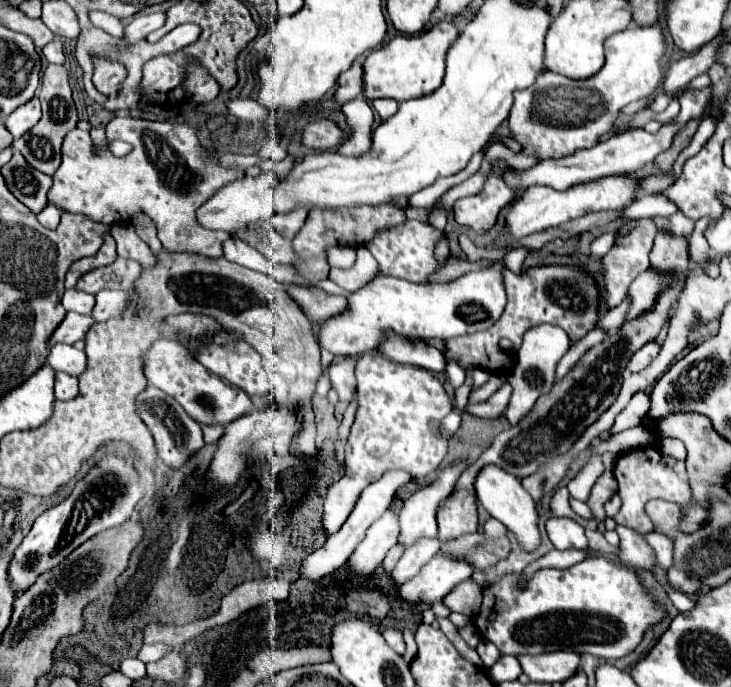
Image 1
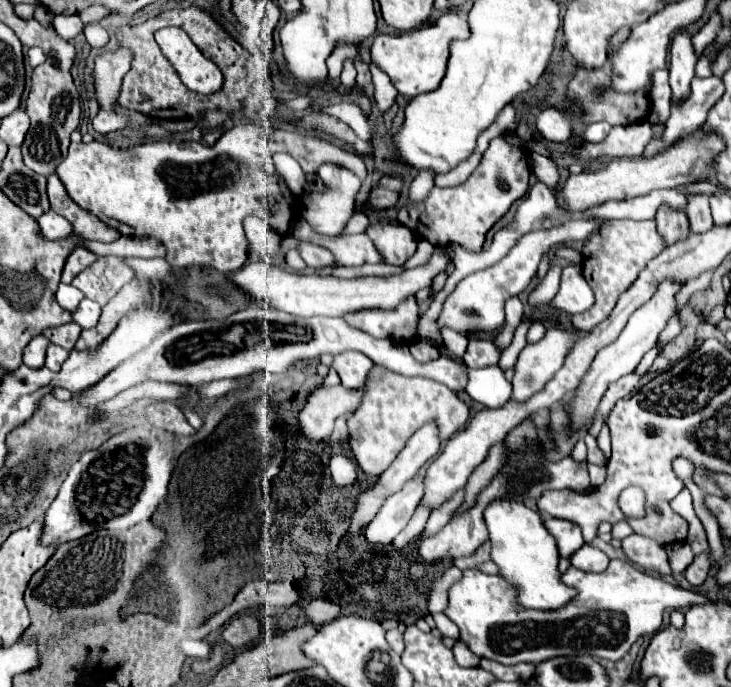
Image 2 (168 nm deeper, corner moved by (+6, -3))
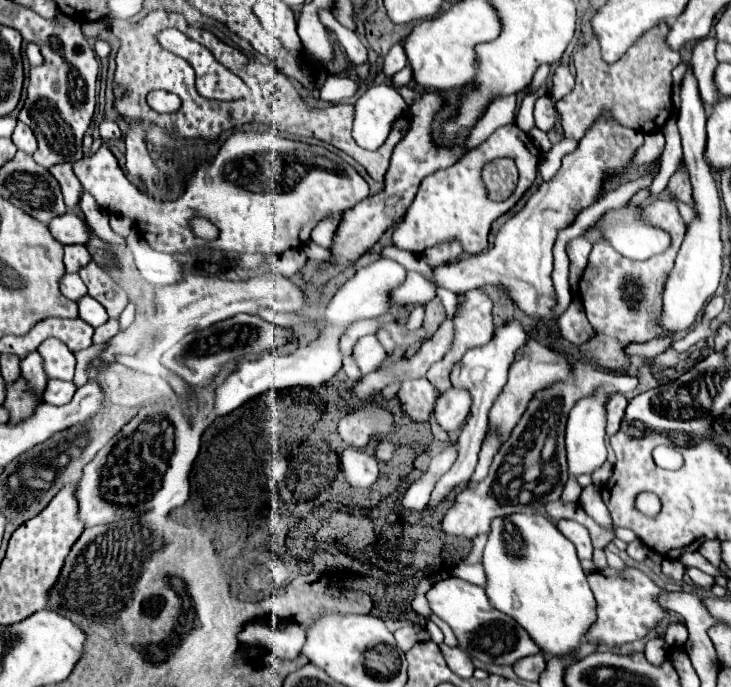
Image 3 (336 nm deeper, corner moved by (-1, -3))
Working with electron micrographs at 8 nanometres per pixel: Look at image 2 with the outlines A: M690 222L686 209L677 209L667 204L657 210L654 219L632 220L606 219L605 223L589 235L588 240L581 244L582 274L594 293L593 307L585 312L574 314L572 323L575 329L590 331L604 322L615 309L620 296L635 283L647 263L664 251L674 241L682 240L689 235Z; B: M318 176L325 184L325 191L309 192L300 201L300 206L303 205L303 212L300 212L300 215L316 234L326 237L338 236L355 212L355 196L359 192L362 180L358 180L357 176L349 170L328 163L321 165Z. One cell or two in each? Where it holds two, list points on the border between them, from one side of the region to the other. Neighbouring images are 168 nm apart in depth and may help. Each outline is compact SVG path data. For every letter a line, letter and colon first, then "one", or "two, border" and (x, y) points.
A: two, border (655, 218), (656, 230), (666, 245)
B: one

